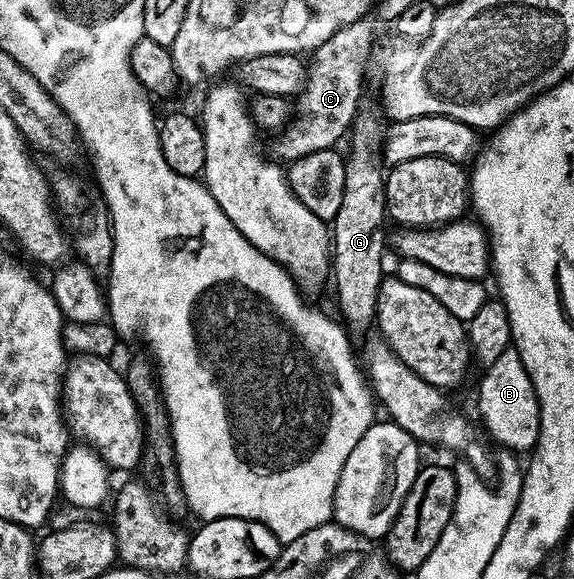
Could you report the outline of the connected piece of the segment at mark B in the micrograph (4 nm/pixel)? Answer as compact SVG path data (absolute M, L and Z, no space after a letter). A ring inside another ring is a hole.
M511 345L481 373L482 380L478 383L478 411L482 414L483 423L481 426L488 435L490 430L491 440L503 439L511 447L507 447L511 452L533 452L540 437L540 405L536 389L532 385L532 377L528 377L528 369L524 369L524 361L520 361L520 353Z

